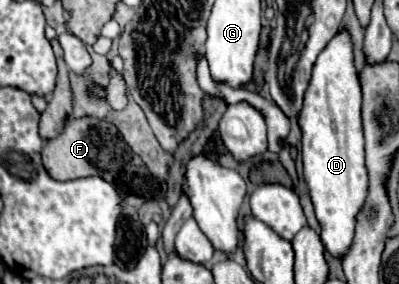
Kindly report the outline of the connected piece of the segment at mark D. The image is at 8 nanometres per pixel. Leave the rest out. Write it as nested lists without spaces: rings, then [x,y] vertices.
[[[338,32],[318,56],[304,108],[298,118],[302,128],[302,176],[320,224],[320,240],[326,254],[342,260],[354,240],[358,214],[368,198],[368,170],[364,164],[362,134],[362,92],[352,58],[352,42],[346,32]]]

